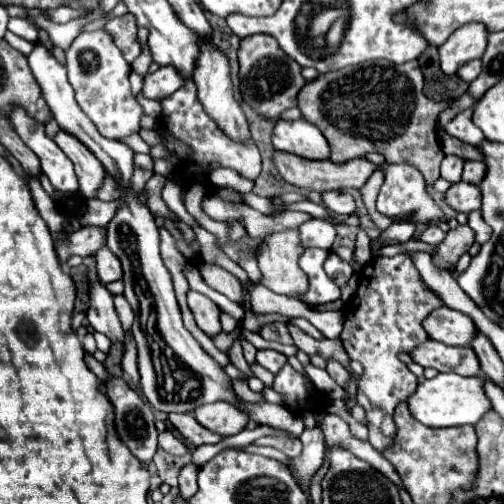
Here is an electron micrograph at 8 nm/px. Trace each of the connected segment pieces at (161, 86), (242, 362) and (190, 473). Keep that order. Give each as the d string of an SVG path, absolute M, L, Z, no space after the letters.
M165 65L157 73L145 75L143 95L147 99L161 101L161 99L169 97L171 93L175 93L177 89L181 89L181 85L185 85L185 77L173 65Z
M235 340L229 350L230 362L237 367L239 370L243 371L249 377L252 377L250 366L244 358L243 350L239 340Z
M193 463L185 465L179 473L179 489L185 499L189 499L197 491L197 467Z

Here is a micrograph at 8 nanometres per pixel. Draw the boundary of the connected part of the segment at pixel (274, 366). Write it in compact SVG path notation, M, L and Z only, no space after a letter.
M257 351L257 363L263 365L265 369L269 369L271 373L277 373L285 363L287 363L287 357L279 351Z

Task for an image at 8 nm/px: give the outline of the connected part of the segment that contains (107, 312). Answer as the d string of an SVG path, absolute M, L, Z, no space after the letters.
M93 257L87 261L91 265L89 269L89 281L91 281L91 305L87 309L87 321L89 325L107 335L111 339L111 343L125 343L125 331L121 327L121 321L115 313L115 307L113 307L113 295L105 289L105 285L99 281L97 273L95 273L95 267L93 267Z

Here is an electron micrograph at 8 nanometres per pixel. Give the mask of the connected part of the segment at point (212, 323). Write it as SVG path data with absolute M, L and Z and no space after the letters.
M187 291L187 305L195 317L195 323L199 329L203 329L209 337L217 335L221 331L219 323L219 307L205 295L197 291Z

